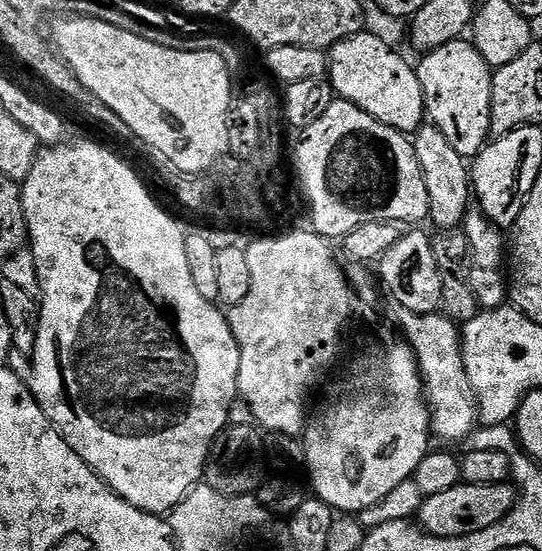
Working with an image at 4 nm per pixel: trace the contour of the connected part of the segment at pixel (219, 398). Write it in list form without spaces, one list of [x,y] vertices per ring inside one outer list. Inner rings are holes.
[[[65,141],[63,143],[45,146],[43,150],[37,154],[28,178],[23,180],[22,190],[24,192],[24,216],[28,222],[30,249],[34,253],[34,265],[38,265],[38,281],[40,282],[40,294],[38,296],[38,310],[40,312],[38,341],[34,345],[34,353],[30,357],[30,363],[32,363],[32,379],[30,378],[32,395],[46,413],[48,420],[56,426],[56,431],[64,438],[66,445],[70,445],[70,449],[74,449],[74,453],[78,453],[78,457],[82,457],[82,461],[86,461],[86,465],[90,465],[90,469],[94,469],[94,473],[98,477],[102,477],[102,481],[110,490],[118,493],[130,505],[134,505],[146,513],[161,517],[167,516],[187,497],[189,491],[205,478],[206,468],[208,466],[208,455],[211,453],[216,440],[224,434],[228,427],[230,405],[238,397],[240,389],[240,350],[238,349],[238,341],[232,332],[232,327],[228,324],[227,314],[225,314],[213,300],[202,297],[202,293],[198,293],[198,288],[194,286],[194,281],[190,278],[190,265],[186,262],[185,228],[180,228],[179,225],[156,204],[155,197],[144,188],[143,181],[140,180],[114,152],[107,151],[102,144],[71,143],[71,141]]]

